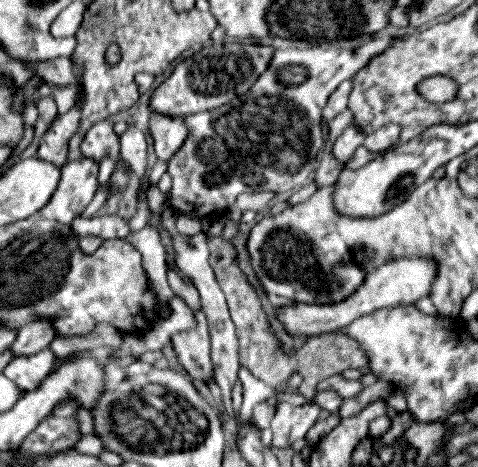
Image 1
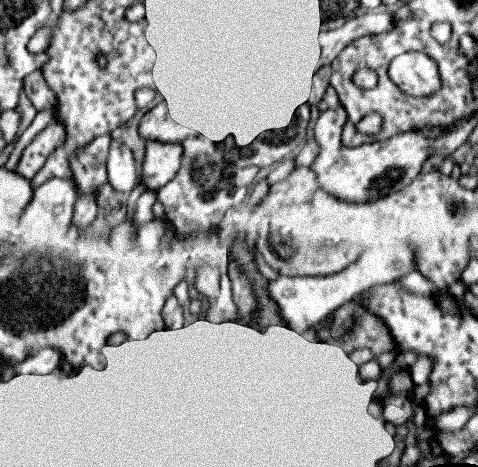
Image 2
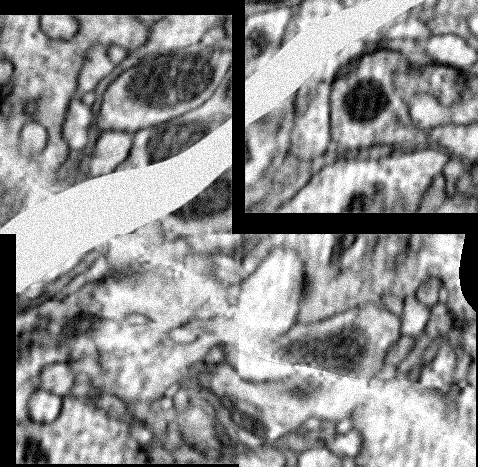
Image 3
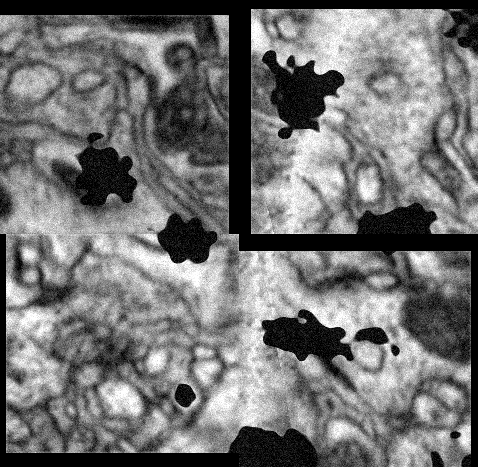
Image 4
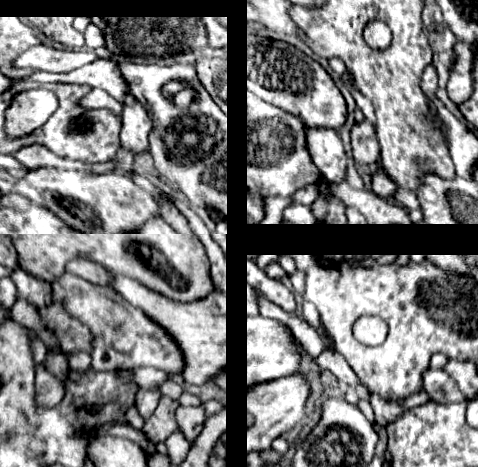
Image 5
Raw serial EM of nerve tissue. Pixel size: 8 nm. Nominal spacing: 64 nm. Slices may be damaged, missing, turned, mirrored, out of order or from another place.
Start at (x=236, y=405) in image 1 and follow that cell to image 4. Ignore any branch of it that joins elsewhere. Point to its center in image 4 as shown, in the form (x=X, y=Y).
(x=230, y=355)

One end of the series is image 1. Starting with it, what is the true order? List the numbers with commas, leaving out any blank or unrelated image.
1, 2, 4, 5, 3

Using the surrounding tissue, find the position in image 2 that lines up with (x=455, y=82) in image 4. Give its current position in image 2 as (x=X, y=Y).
(x=34, y=58)

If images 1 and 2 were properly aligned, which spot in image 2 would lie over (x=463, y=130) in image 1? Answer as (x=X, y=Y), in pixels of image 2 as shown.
(x=453, y=122)

